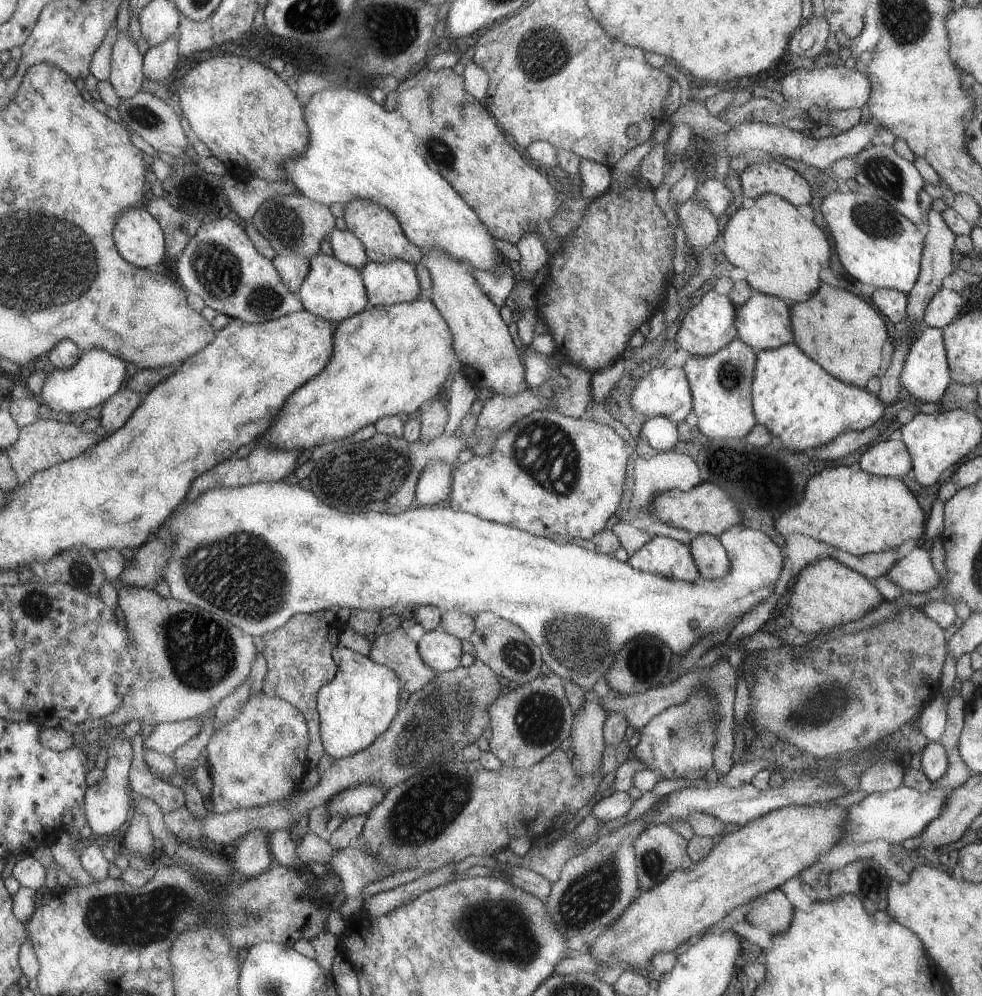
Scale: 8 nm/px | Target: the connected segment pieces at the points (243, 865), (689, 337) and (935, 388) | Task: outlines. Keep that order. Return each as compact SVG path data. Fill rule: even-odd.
M253 829L238 838L231 862L237 872L251 878L274 863L268 849L268 834L264 829Z
M713 289L701 295L699 302L692 305L681 320L676 332L676 341L680 348L690 355L702 357L713 354L722 346L729 344L737 337L737 327L734 325L735 306L725 294L718 294Z
M925 326L920 335L909 345L900 374L900 384L907 395L925 403L937 403L949 383L950 369L942 329Z

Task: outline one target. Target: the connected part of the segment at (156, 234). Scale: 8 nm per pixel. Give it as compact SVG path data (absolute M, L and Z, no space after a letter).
M131 206L117 221L114 237L119 252L140 269L155 266L163 258L163 234L158 219L145 208Z

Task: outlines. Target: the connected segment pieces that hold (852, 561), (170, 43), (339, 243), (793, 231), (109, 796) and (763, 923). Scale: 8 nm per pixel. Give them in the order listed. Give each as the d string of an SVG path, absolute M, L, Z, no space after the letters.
M829 548L825 551L825 554L843 563L851 570L861 573L865 578L874 580L883 575L895 562L896 550L889 549L880 553L865 553L864 555L855 556L841 549Z
M178 34L171 35L161 44L149 47L142 56L142 73L149 80L163 80L179 60L177 48Z
M338 229L330 232L328 238L332 248L332 256L339 262L359 270L368 261L361 241L349 231L339 231Z
M771 193L754 200L751 208L739 207L723 230L722 253L732 264L746 273L745 282L766 295L782 298L787 304L806 301L819 286L819 272L829 268L831 248L825 234L803 218L787 199Z
M116 738L111 740L109 744L107 765L101 773L104 779L98 784L89 786L83 802L83 813L87 818L89 828L93 830L92 835L105 834L111 837L117 828L121 828L127 822L127 811L131 808L129 800L131 800L132 791L127 782L127 772L129 772L132 754L131 746L127 740Z
M775 890L767 891L765 893L765 900L761 900L760 904L753 906L753 909L745 908L744 919L754 927L762 928L769 936L782 935L790 927L794 911L787 897L782 892Z

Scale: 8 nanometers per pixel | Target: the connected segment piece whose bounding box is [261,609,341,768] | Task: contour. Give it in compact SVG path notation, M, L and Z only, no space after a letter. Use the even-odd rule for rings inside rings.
M329 609L314 613L295 613L285 625L265 633L263 641L263 655L266 660L266 672L262 681L262 692L271 697L283 699L294 706L306 719L310 726L310 744L308 759L315 768L319 759L325 754L319 734L317 694L338 672L331 660L331 652L337 647L341 624Z

